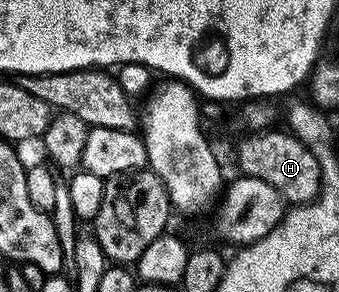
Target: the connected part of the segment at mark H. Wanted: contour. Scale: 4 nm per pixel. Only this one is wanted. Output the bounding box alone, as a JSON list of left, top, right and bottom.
[236,130,322,205]

